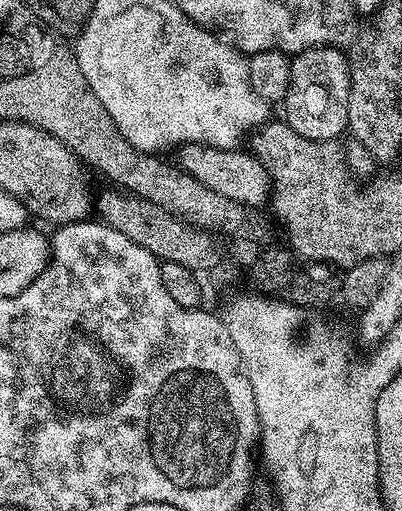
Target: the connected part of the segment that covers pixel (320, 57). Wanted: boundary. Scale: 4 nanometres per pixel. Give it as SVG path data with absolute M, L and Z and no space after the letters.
M315 46L303 50L290 61L290 88L282 103L283 121L287 122L298 136L306 136L319 142L334 142L341 137L340 133L348 130L348 101L350 100L350 68L348 59L339 49L333 46Z

